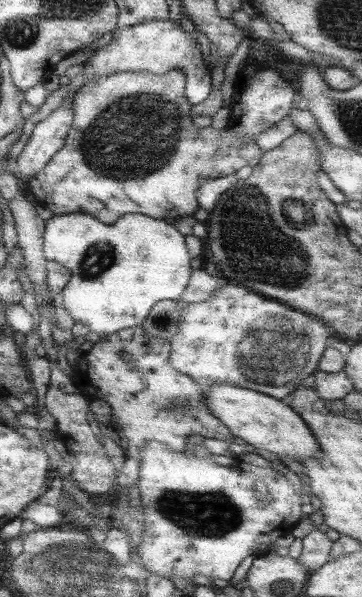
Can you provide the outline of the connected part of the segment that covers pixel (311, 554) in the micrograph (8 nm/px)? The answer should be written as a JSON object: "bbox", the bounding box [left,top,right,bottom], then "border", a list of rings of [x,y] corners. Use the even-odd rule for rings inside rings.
{"bbox":[297,528,332,573],"border":[[[317,528],[303,537],[303,551],[297,561],[312,573],[330,560],[332,542]]]}

